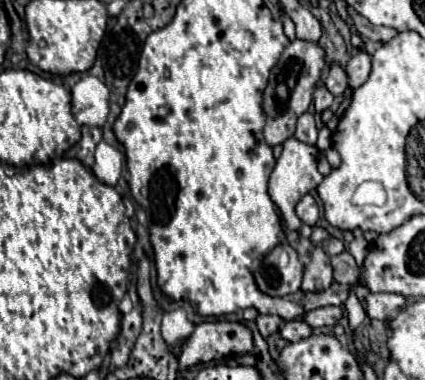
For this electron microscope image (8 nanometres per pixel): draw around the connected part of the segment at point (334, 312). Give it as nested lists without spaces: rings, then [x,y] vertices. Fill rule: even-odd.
[[[321,307],[321,309],[309,311],[303,319],[313,329],[321,329],[321,327],[333,327],[341,317],[343,317],[343,309],[341,307]]]

